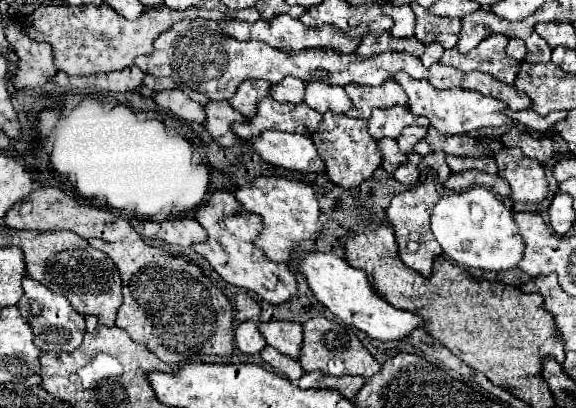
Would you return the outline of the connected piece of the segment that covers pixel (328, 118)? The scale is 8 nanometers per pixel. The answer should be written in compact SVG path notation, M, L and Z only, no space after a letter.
M328 111L322 115L322 125L312 135L312 141L318 149L318 155L326 163L326 175L330 177L332 183L340 185L342 189L356 189L362 181L366 181L376 171L376 167L382 161L376 141L366 133L364 119L350 119L346 115Z

